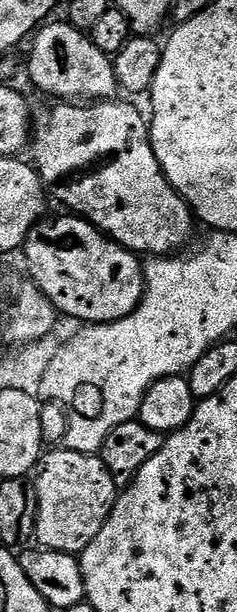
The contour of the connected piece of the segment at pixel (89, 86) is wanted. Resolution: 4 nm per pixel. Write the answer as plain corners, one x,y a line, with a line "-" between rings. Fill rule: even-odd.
47,22
34,33
31,44
31,57
27,60
27,72
31,80
47,96
55,96
59,102
102,102
114,100
120,95
119,83
115,77
115,65
112,57
105,55
97,46
93,46
90,35
74,28
72,24

